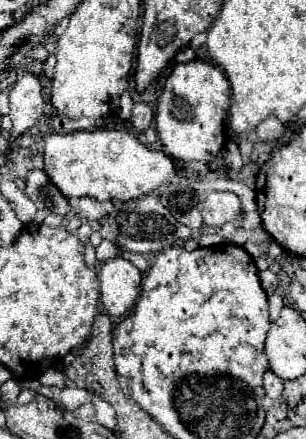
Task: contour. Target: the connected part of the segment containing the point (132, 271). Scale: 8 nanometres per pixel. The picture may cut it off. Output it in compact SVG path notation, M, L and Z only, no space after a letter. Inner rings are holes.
M112 257L98 271L98 283L100 283L100 297L108 313L112 317L122 317L134 307L142 275L128 259Z

